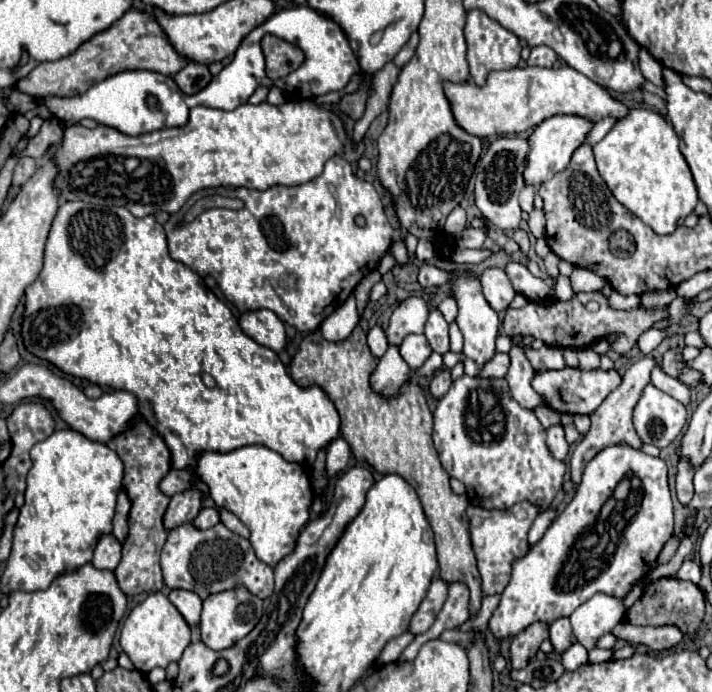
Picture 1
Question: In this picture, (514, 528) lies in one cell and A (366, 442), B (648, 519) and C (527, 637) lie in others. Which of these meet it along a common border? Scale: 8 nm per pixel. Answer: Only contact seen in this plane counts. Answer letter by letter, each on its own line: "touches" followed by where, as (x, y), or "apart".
A: touches (473, 550)
B: touches (511, 569)
C: apart

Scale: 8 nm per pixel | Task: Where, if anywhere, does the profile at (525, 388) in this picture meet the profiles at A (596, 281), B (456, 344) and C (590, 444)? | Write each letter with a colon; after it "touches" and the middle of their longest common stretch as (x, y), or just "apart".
A: apart
B: apart
C: apart

